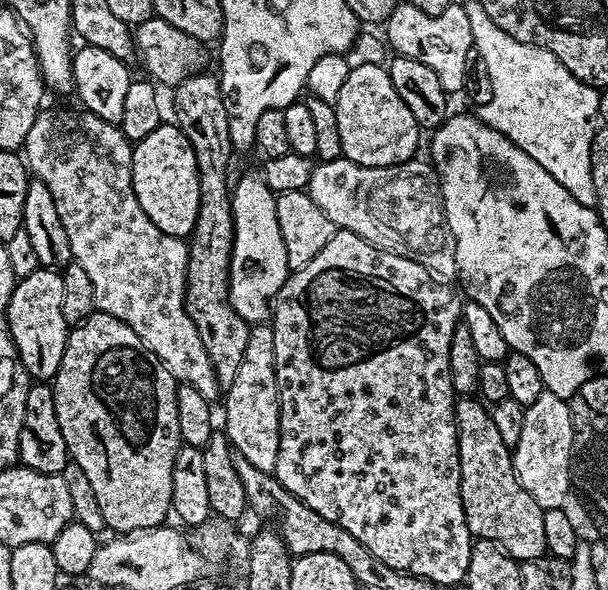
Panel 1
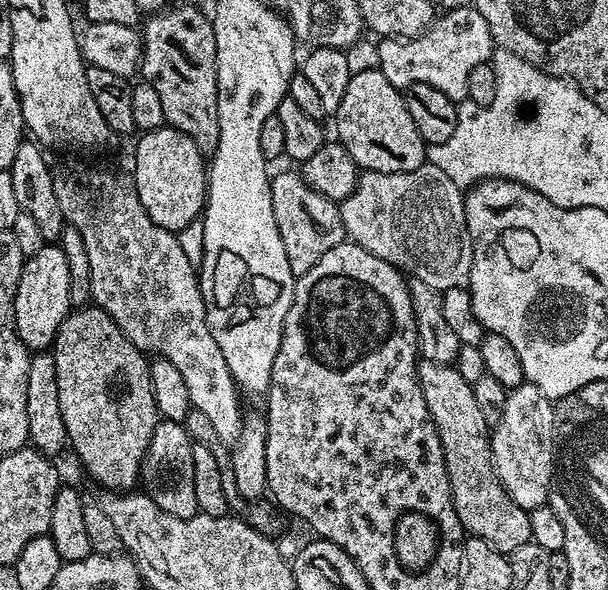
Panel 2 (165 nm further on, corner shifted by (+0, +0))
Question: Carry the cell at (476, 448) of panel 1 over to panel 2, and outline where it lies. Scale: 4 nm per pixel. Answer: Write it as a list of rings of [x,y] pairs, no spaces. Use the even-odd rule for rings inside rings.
[[[421,359],[417,363],[416,373],[422,386],[422,398],[426,398],[430,418],[442,442],[454,510],[465,533],[482,538],[482,542],[505,554],[518,550],[518,546],[532,539],[529,509],[518,506],[518,502],[506,494],[494,470],[490,426],[486,418],[482,418],[482,410],[474,399],[473,384],[466,382],[466,378],[462,378],[462,374],[458,374],[456,367],[451,364]]]

